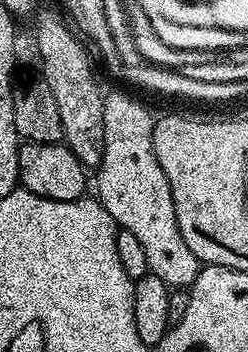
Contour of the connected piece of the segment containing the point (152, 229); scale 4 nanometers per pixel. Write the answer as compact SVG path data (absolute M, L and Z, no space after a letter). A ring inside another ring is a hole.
M113 91L104 96L105 106L105 123L103 125L103 141L102 161L100 166L96 168L97 174L97 192L96 198L107 209L107 213L111 213L111 217L117 222L118 228L135 233L135 237L139 240L139 245L143 245L143 253L147 256L147 265L149 266L149 274L159 277L171 289L188 289L193 286L195 277L201 272L203 264L197 260L195 253L191 253L191 248L187 245L187 241L183 241L183 233L179 233L179 225L175 221L175 201L171 197L171 185L167 185L167 173L163 173L163 165L159 165L159 157L155 157L155 145L153 144L153 124L155 115L152 115L143 104L137 99L132 99L129 95L124 95L121 91Z

